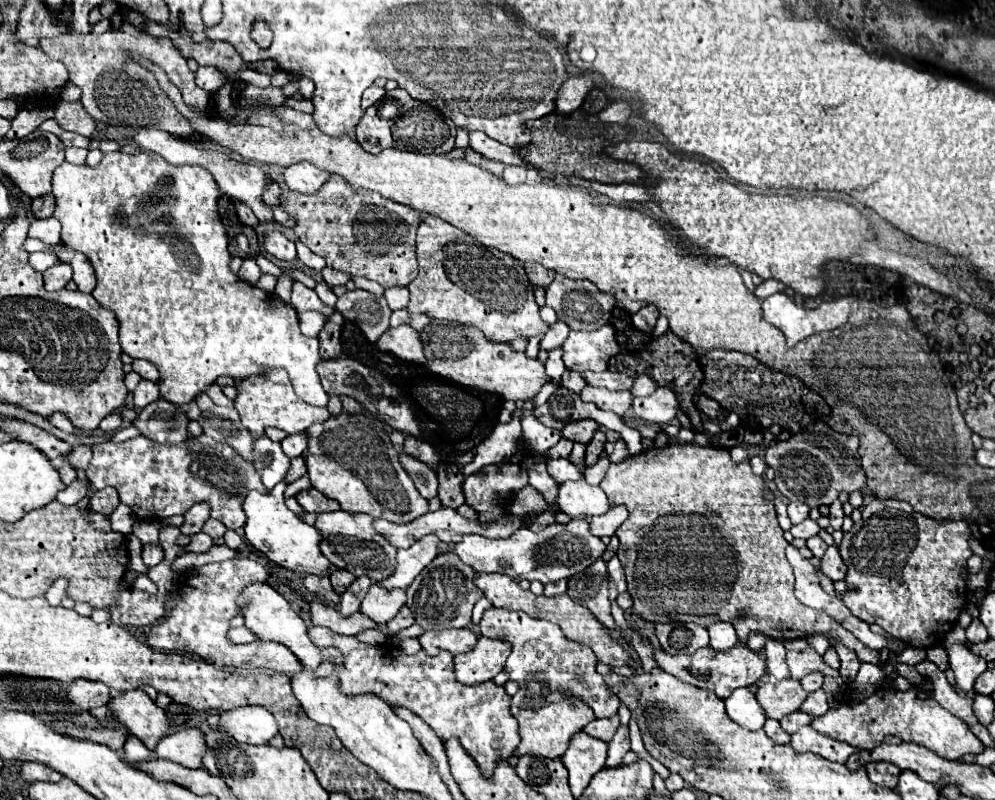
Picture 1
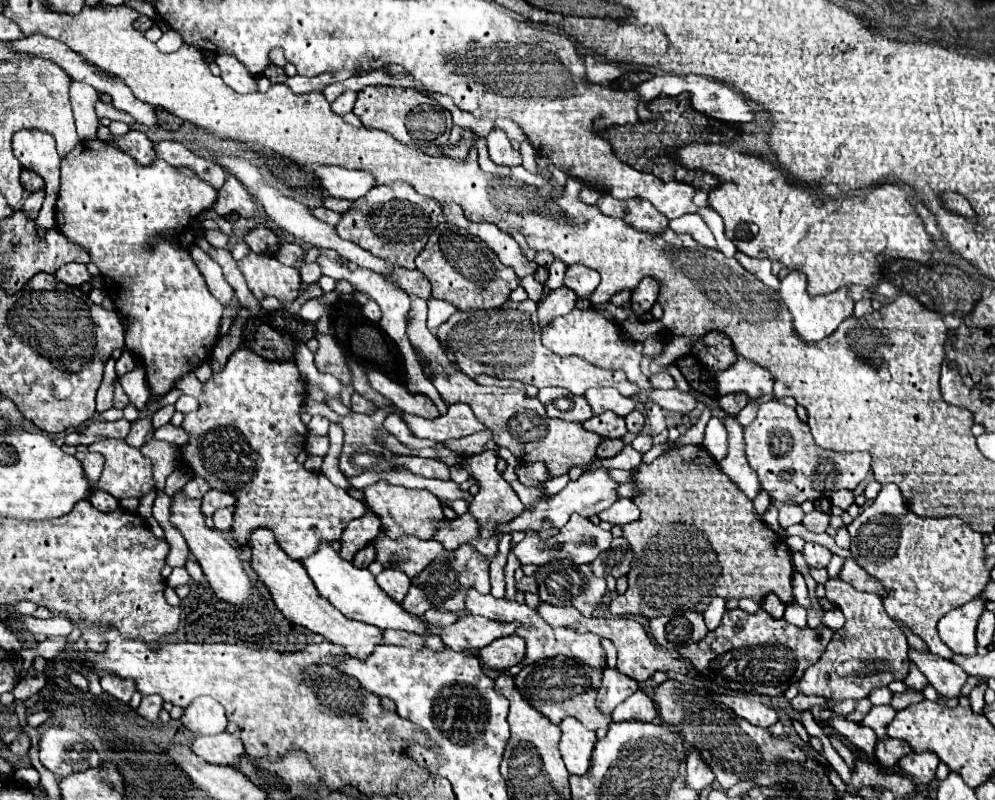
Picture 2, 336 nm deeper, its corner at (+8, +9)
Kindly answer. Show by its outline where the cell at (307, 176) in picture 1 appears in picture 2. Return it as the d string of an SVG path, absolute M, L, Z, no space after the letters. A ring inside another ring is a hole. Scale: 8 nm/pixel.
M316 165L312 169L312 175L320 181L320 187L330 197L350 199L350 201L364 197L376 185L374 177L368 171L344 169L336 165Z

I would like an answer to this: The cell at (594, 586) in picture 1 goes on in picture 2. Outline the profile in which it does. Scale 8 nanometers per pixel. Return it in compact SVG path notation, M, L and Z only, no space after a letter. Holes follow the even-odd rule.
M550 561L544 567L538 567L536 571L538 581L538 595L542 601L552 605L572 605L576 607L584 617L590 617L598 603L602 601L606 593L606 581L596 577L590 569L590 565L576 565L570 561Z

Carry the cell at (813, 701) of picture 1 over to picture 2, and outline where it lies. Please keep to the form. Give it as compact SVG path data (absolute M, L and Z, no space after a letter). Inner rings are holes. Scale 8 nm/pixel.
M847 699L843 701L835 700L835 701L830 701L830 702L832 706L832 711L843 716L854 711L856 707L856 703L857 703L856 700L852 700L852 699Z

